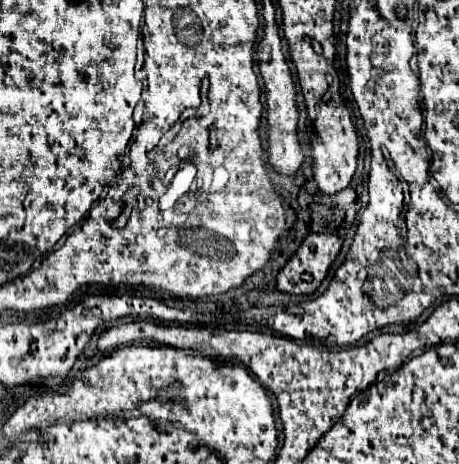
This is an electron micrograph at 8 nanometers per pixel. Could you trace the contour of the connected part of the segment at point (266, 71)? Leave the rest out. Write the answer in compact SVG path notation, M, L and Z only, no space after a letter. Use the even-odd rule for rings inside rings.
M273 52L273 60L259 62L259 70L261 70L261 76L265 80L265 94L267 94L267 108L269 108L269 142L267 142L269 164L279 174L295 174L305 160L305 152L303 152L299 136L297 136L299 108L297 108L297 102L295 102L297 90L295 90L295 80L293 80L291 68L285 68L283 52Z

